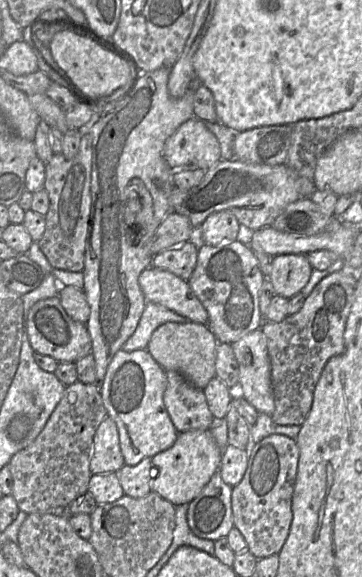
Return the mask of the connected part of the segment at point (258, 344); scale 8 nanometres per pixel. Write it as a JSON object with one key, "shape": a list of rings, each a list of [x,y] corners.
{"shape":[[[260,328],[231,345],[239,365],[239,383],[235,394],[243,397],[259,413],[271,416],[275,402],[265,334]]]}

